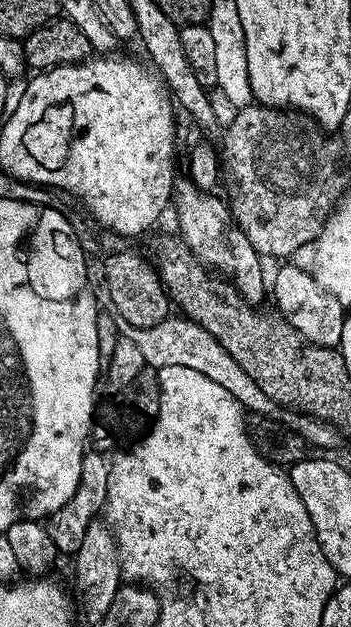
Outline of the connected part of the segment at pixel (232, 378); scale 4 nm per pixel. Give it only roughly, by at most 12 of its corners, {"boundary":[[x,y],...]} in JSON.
{"boundary":[[191,318],[130,336],[145,366],[194,368],[249,415],[278,404]]}

